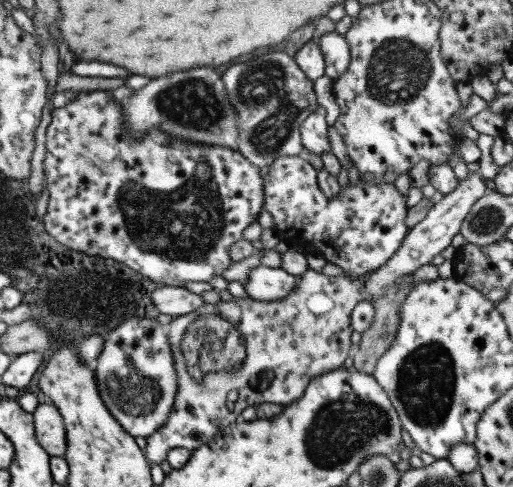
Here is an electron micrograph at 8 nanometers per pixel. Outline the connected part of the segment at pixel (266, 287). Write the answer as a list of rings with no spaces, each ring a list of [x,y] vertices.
[[[265,265],[252,268],[243,286],[247,295],[256,301],[280,301],[292,293],[298,276],[293,276],[282,268],[272,269]]]

